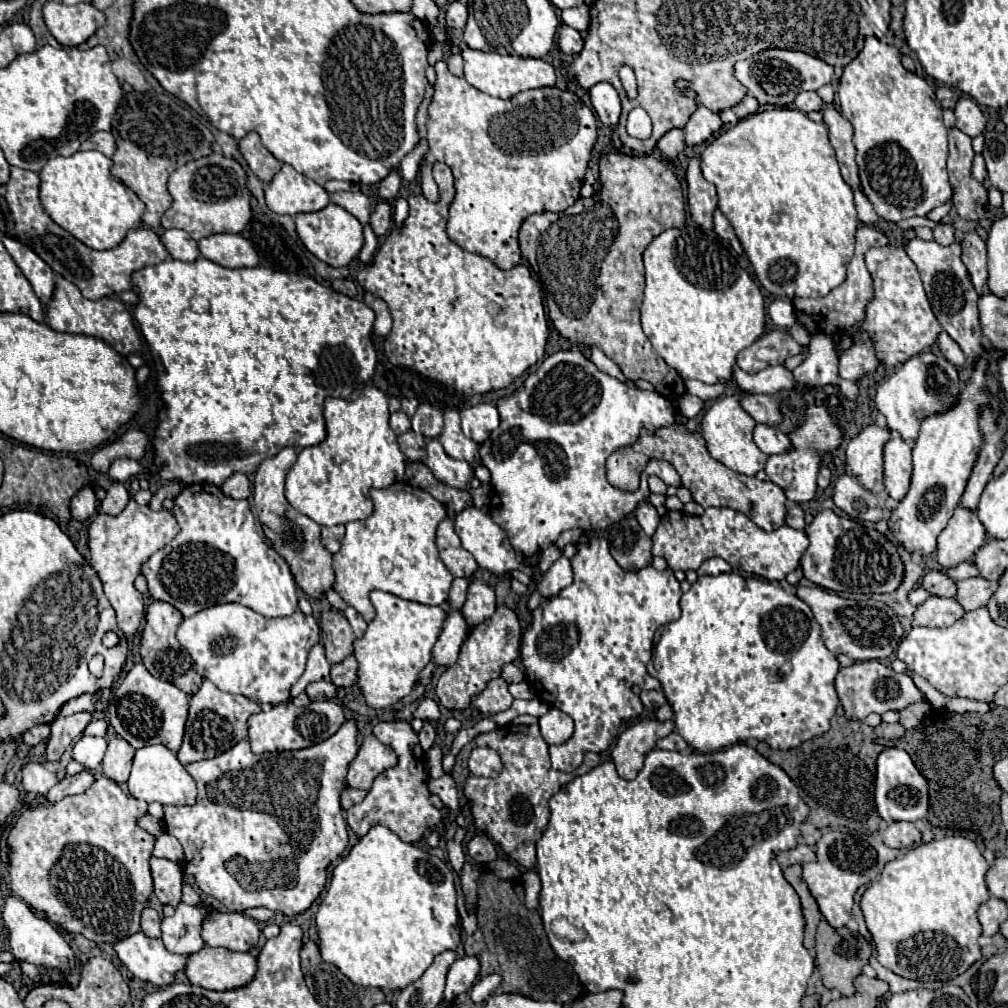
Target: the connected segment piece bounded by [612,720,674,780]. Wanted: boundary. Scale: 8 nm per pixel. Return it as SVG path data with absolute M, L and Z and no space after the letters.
M644 720L636 726L626 728L612 748L612 762L616 772L624 780L634 780L644 764L646 754L654 748L656 740L668 736L674 730L674 722L658 722L658 720Z

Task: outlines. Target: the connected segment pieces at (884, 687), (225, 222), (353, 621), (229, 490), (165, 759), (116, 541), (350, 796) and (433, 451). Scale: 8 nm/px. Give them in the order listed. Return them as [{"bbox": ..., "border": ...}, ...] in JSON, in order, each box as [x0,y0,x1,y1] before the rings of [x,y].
[{"bbox":[836,660,928,720],"border":[[[864,660],[848,668],[840,668],[836,676],[836,692],[844,706],[846,718],[850,720],[864,720],[870,712],[884,714],[886,710],[904,710],[912,702],[928,702],[926,694],[914,684],[908,674],[898,674],[878,660]]]},{"bbox":[162,154,252,240],"border":[[[210,154],[174,170],[168,178],[172,206],[162,216],[162,228],[186,230],[194,240],[218,232],[242,232],[252,218],[246,170],[232,156]]]},{"bbox":[344,606,366,638],"border":[[[346,606],[344,616],[348,618],[348,622],[350,622],[354,634],[360,638],[360,636],[364,634],[364,630],[366,630],[366,622],[364,622],[364,618],[360,618],[360,614],[356,614],[356,610],[352,610],[352,606]]]},{"bbox":[222,474,250,498],"border":[[[232,474],[222,486],[222,492],[230,498],[248,498],[250,496],[250,482],[248,482],[248,476],[246,474]]]},{"bbox":[128,746,196,804],"border":[[[144,746],[136,750],[134,762],[132,762],[132,772],[128,778],[128,792],[134,798],[150,802],[160,802],[160,804],[194,804],[196,802],[196,782],[194,778],[186,772],[186,768],[178,762],[176,754],[170,752],[166,746]]]},{"bbox":[88,498,180,636],"border":[[[130,498],[128,506],[116,514],[98,512],[88,526],[88,548],[90,548],[90,564],[98,572],[104,594],[108,596],[112,608],[116,610],[118,628],[132,636],[144,618],[144,596],[134,588],[134,580],[140,574],[142,564],[160,548],[164,548],[176,534],[180,526],[172,512],[168,510],[150,510],[150,506],[140,506],[134,498]]]},{"bbox":[340,788,366,810],"border":[[[344,788],[342,796],[340,796],[340,800],[342,800],[342,808],[344,808],[344,810],[348,810],[350,806],[354,806],[354,804],[362,802],[362,800],[364,800],[364,796],[366,796],[366,792],[364,792],[364,790],[356,790],[356,788]]]},{"bbox":[426,438,474,488],"border":[[[436,438],[428,440],[426,464],[440,482],[454,486],[454,488],[466,488],[474,476],[472,466],[466,460],[450,458]]]}]

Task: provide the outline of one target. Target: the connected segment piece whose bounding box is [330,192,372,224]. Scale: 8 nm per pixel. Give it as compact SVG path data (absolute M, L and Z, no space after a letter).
M334 192L332 202L348 210L352 216L356 216L362 224L370 224L370 208L372 202L362 192Z

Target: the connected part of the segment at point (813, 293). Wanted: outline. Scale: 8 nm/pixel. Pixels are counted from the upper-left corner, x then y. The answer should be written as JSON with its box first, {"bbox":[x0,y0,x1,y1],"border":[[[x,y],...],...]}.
{"bbox":[702,108,858,298],"border":[[[772,108],[772,110],[764,110],[764,112],[756,112],[744,120],[740,120],[734,128],[726,130],[724,134],[720,134],[712,144],[706,146],[706,150],[702,152],[702,174],[708,182],[712,182],[718,190],[718,208],[720,212],[730,220],[736,236],[742,242],[742,248],[748,256],[748,260],[752,262],[756,276],[760,280],[760,284],[774,296],[784,298],[784,296],[800,296],[800,298],[820,298],[826,296],[830,290],[834,290],[836,286],[840,286],[842,282],[846,282],[846,266],[852,260],[855,248],[855,234],[858,228],[858,216],[856,216],[856,208],[852,202],[852,188],[844,182],[842,174],[840,174],[840,166],[836,162],[836,152],[830,146],[828,140],[828,130],[824,124],[818,124],[814,120],[808,118],[806,112],[796,110],[796,108]]]}

